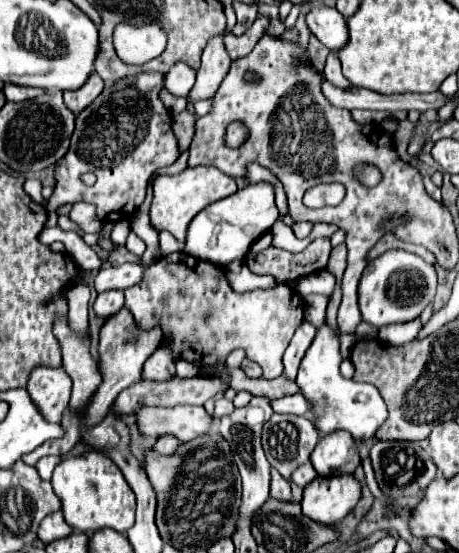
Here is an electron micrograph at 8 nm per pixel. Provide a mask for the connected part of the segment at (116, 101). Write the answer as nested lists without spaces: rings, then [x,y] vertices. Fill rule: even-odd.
[[[142,72],[138,76],[126,76],[112,86],[106,86],[102,94],[76,116],[76,130],[72,134],[70,150],[62,160],[56,162],[54,178],[56,188],[48,200],[48,212],[56,212],[62,204],[76,204],[76,202],[90,202],[96,206],[98,218],[104,222],[120,222],[128,220],[144,202],[146,184],[154,170],[162,166],[170,166],[178,160],[178,142],[172,132],[172,116],[160,100],[160,90],[164,88],[164,74],[162,72]],[[84,172],[96,174],[94,186],[84,186],[80,176]]]

